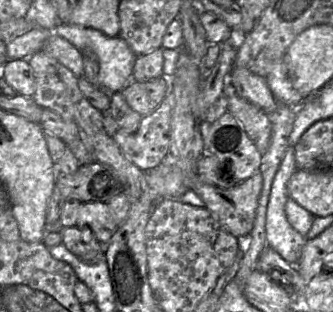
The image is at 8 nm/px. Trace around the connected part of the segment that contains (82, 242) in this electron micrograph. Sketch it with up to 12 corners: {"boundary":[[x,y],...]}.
{"boundary":[[68,227],[62,244],[76,257],[96,263],[104,247],[88,227]]}

